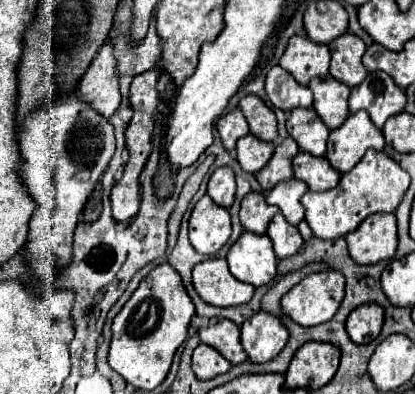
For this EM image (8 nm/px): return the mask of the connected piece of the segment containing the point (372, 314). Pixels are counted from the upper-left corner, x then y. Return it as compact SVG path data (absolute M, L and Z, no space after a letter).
M361 305L347 317L347 333L353 343L371 343L383 325L383 309L379 305Z

